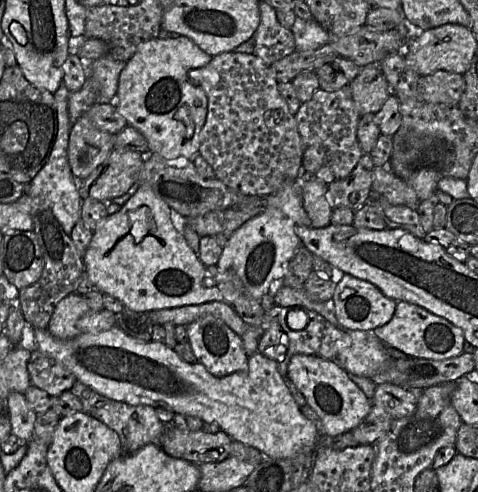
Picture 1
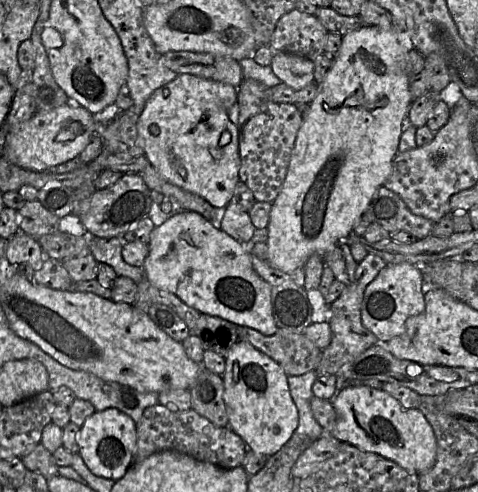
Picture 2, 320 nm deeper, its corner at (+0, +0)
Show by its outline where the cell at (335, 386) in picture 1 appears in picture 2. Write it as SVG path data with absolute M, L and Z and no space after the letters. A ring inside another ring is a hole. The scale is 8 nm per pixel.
M345 386L330 399L336 419L331 430L325 430L341 442L363 451L373 452L418 474L435 463L437 442L433 428L419 409L405 408L381 389L368 386Z

